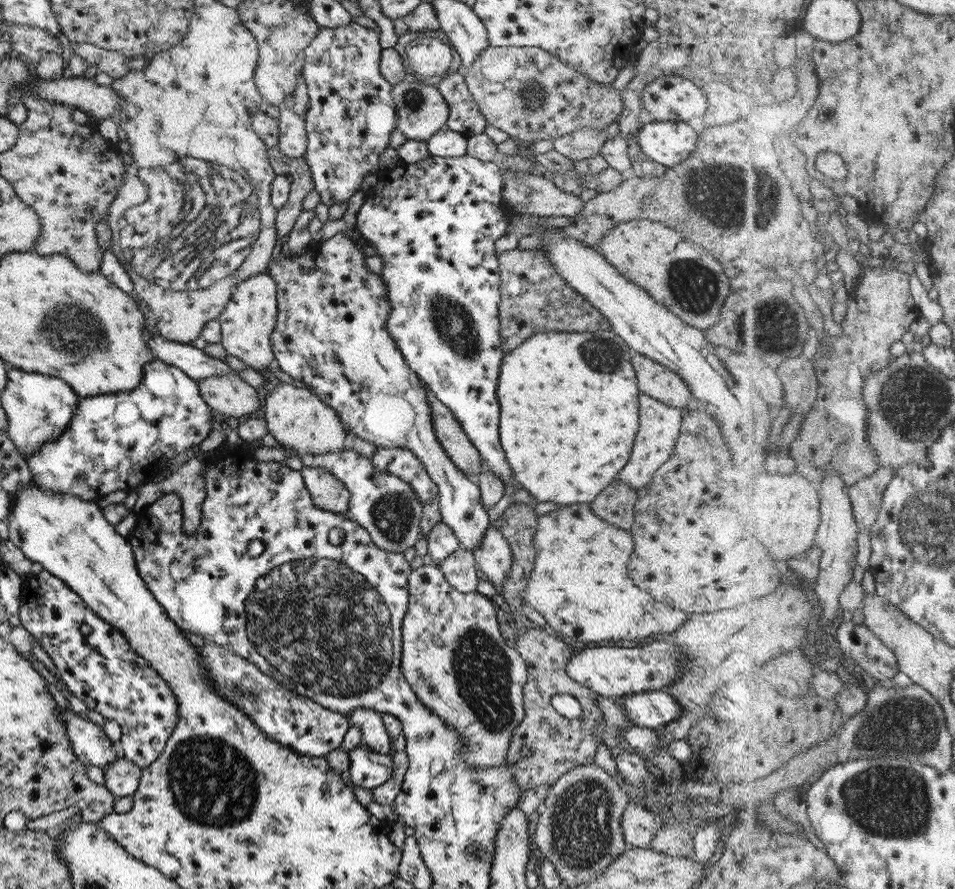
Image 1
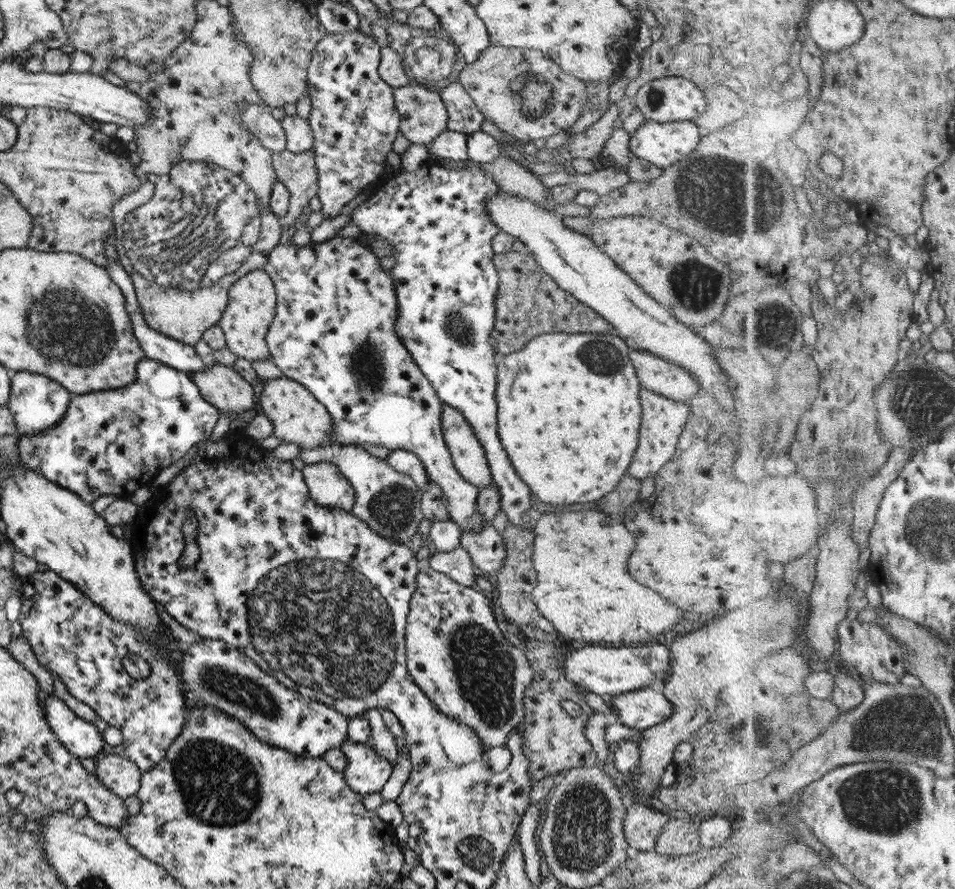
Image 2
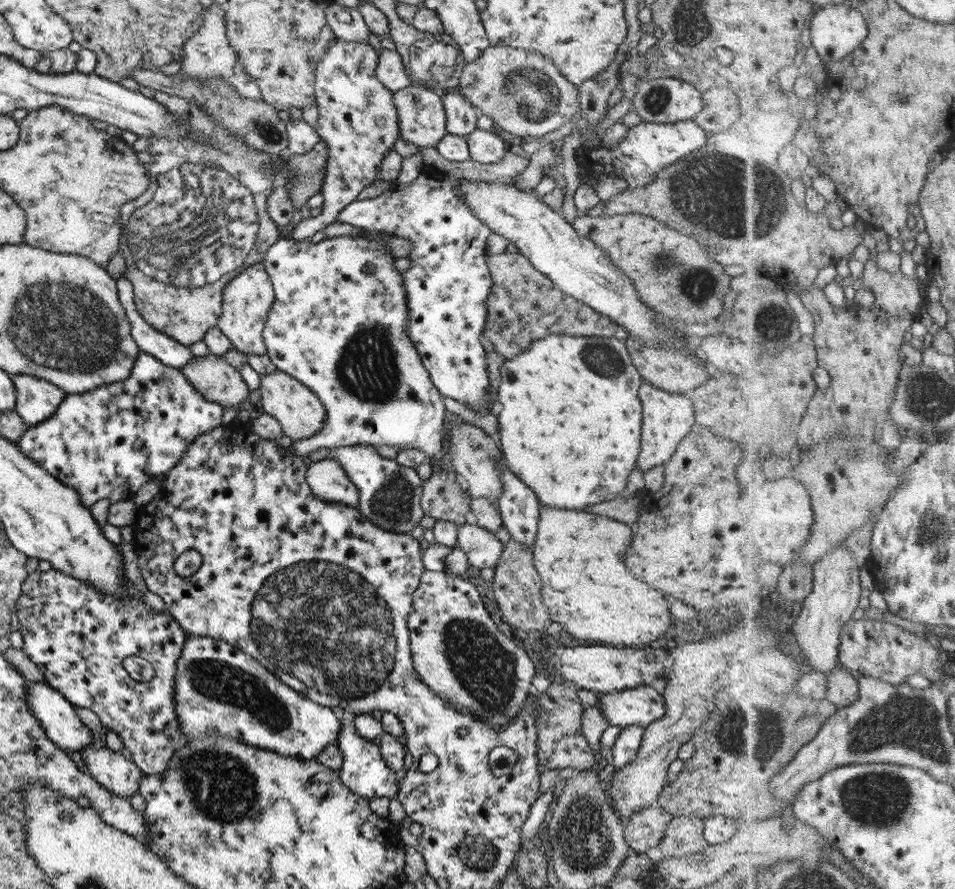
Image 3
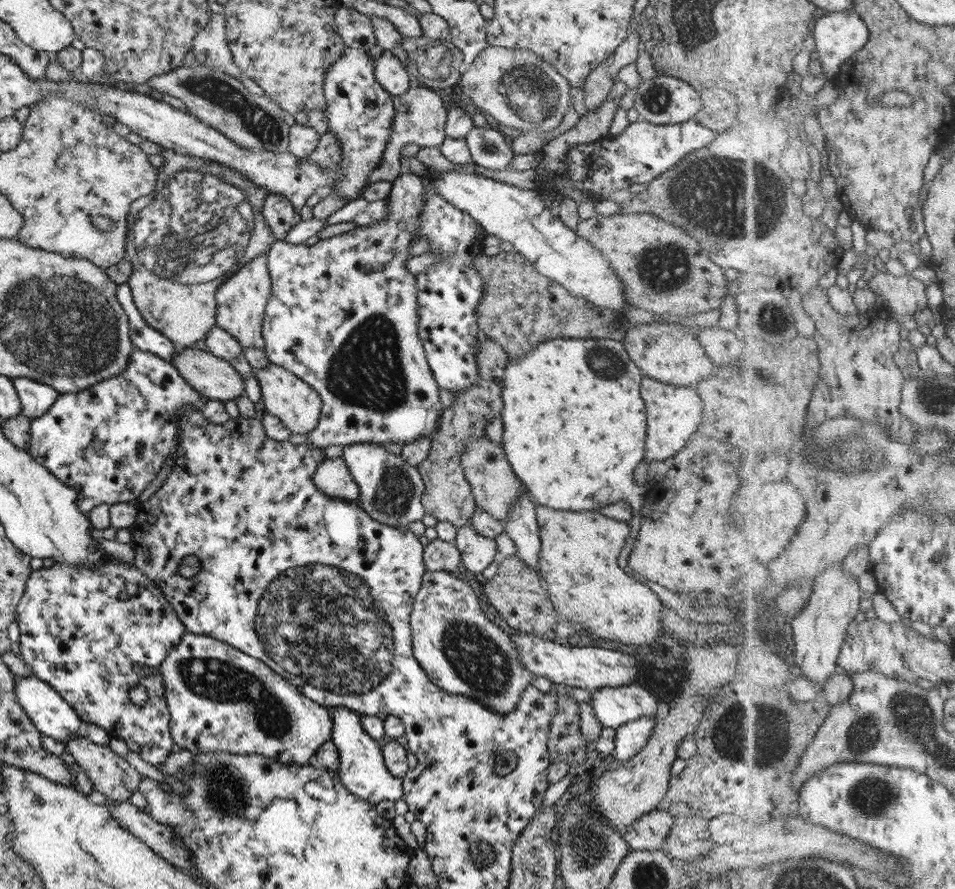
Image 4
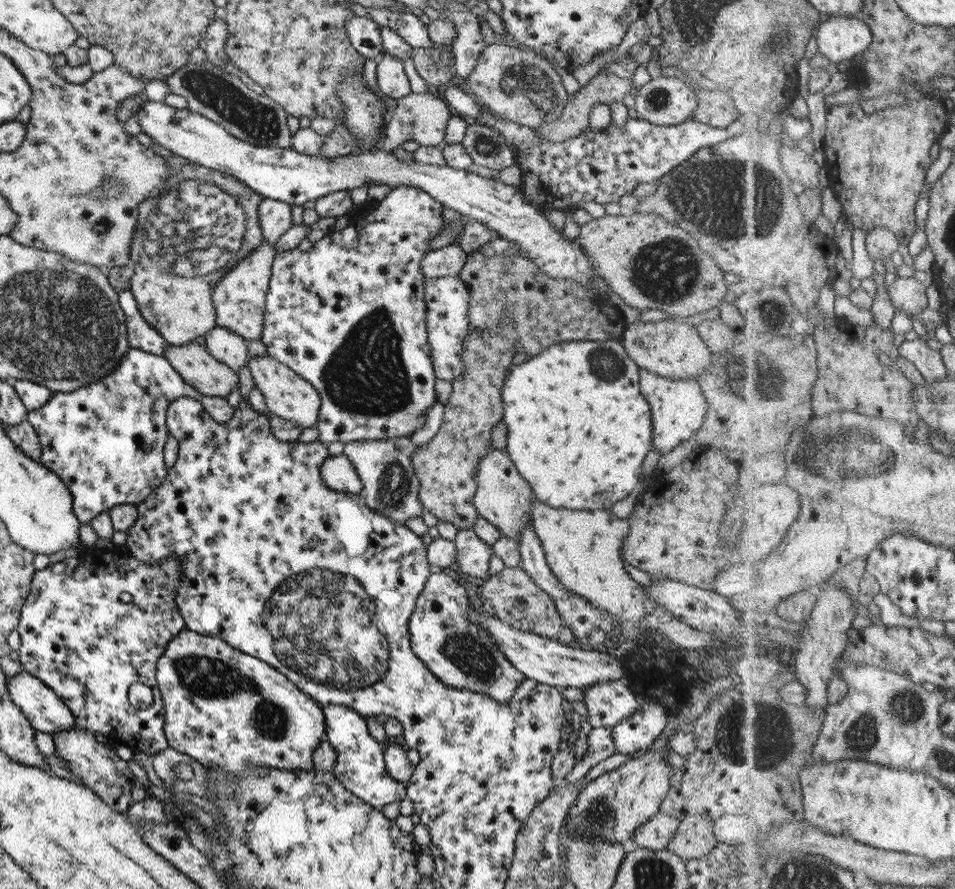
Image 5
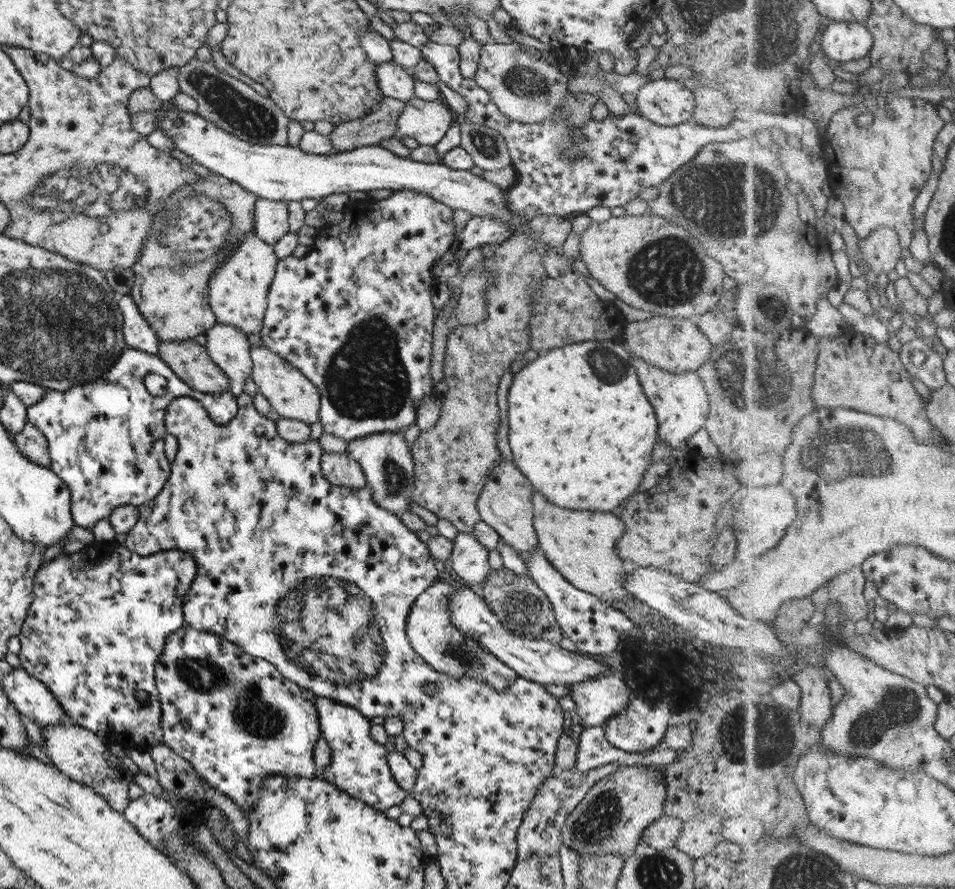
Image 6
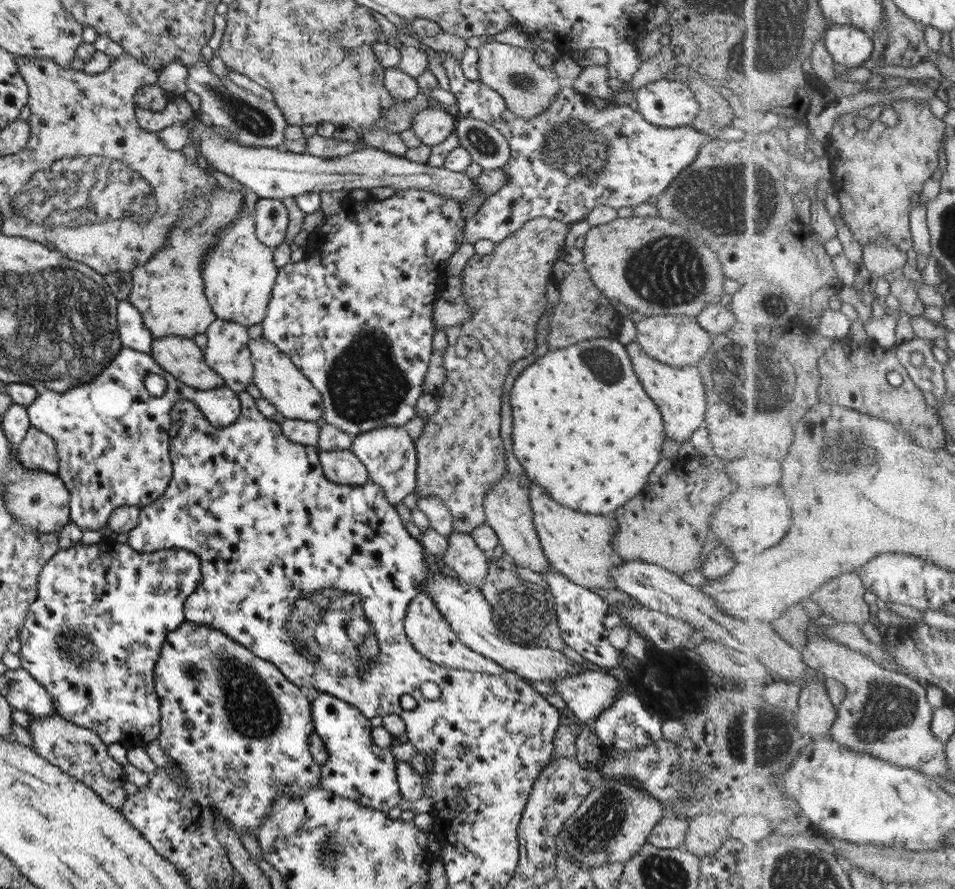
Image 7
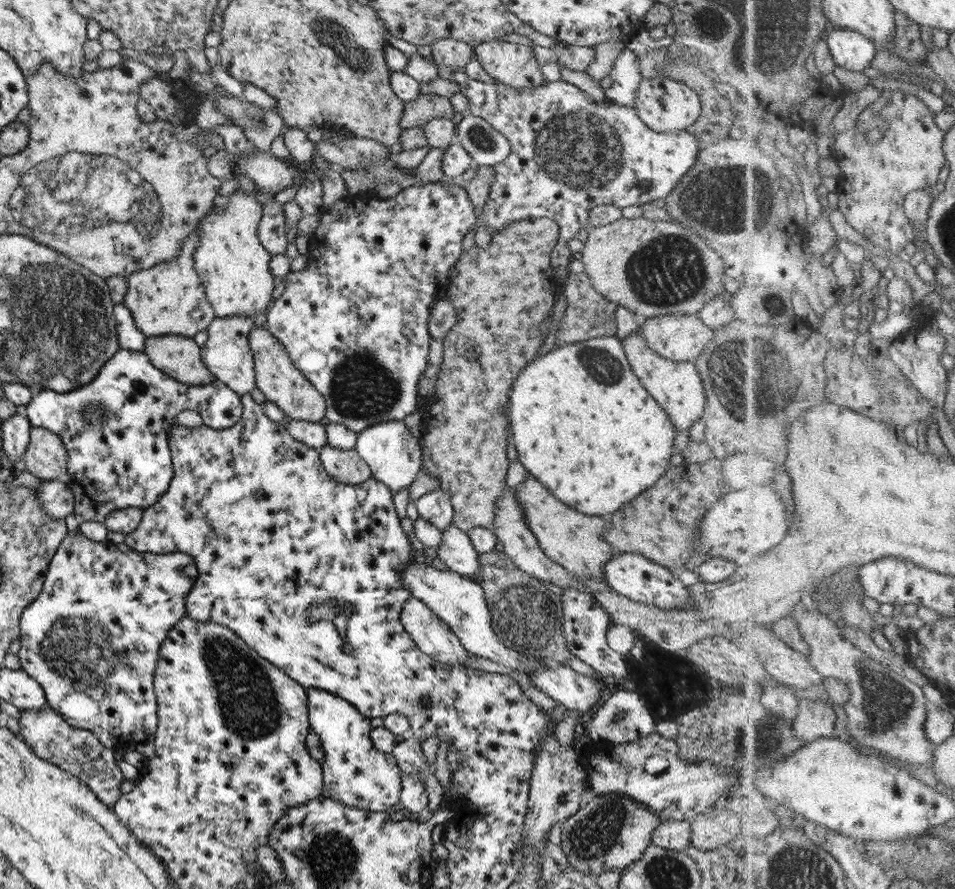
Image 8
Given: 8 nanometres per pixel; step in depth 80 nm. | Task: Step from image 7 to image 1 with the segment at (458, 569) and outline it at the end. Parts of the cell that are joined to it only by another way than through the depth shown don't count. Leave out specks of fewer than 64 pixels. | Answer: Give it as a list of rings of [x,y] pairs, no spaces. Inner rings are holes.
[[[487,527],[478,545],[470,550],[476,569],[487,582],[499,590],[511,568],[511,553],[503,535],[493,527]]]

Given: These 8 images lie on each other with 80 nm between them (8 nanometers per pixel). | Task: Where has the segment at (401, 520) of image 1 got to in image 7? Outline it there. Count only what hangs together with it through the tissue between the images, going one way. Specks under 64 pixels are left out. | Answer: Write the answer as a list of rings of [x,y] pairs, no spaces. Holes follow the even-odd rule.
[[[382,426],[356,434],[348,450],[365,466],[368,474],[367,483],[378,484],[393,508],[416,488],[416,450],[414,442],[402,426]]]

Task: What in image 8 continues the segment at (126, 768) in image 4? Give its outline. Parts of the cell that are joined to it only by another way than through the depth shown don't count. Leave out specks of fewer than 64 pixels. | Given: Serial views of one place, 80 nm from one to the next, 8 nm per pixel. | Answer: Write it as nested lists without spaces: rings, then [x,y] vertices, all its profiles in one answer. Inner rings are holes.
[[[47,706],[39,710],[21,709],[18,714],[18,732],[37,758],[77,777],[104,805],[114,804],[121,796],[119,783],[124,778],[113,759],[113,750],[101,746],[88,730],[69,726],[60,718],[60,714]]]

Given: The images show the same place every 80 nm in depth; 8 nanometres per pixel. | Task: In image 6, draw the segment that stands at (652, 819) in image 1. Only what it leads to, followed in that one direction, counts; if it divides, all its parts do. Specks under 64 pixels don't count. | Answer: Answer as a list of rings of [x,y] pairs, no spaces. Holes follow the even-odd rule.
[[[663,814],[645,828],[640,842],[657,851],[671,849],[680,833],[682,823],[683,820],[677,816],[672,817]]]

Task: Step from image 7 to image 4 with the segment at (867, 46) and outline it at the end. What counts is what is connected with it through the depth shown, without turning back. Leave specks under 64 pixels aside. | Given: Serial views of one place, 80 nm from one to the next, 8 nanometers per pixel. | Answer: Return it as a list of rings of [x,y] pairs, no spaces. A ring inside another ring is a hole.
[[[852,7],[850,10],[844,10],[843,12],[821,13],[814,24],[813,36],[815,50],[819,54],[823,72],[830,79],[833,79],[840,74],[842,64],[847,62],[853,55],[857,55],[869,42],[870,28],[868,23]]]

